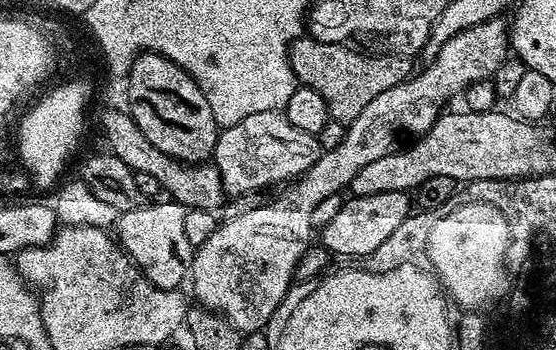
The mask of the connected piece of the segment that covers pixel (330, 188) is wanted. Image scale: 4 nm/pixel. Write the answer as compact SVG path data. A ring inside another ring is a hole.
M501 17L488 19L471 29L463 29L455 33L455 37L447 46L436 48L434 55L437 56L426 71L421 71L418 75L416 72L404 83L387 89L387 93L379 93L379 97L375 97L373 102L372 113L369 111L359 113L359 117L355 117L352 125L347 126L346 137L342 144L330 151L322 150L315 165L311 165L311 169L304 171L296 181L290 182L284 188L286 191L274 203L265 203L262 207L241 211L238 215L231 216L226 223L225 220L218 222L215 233L211 233L211 237L207 237L207 241L203 241L203 245L193 252L191 284L193 283L193 295L197 298L194 300L206 311L222 315L228 323L235 325L235 329L242 333L260 332L267 328L265 326L268 325L269 318L280 309L289 286L294 286L293 274L299 265L299 257L303 257L305 250L311 246L309 234L313 231L313 214L316 213L317 206L324 199L339 194L341 190L344 192L355 177L355 173L359 173L359 169L371 165L371 161L379 161L379 157L387 157L392 151L398 150L402 142L401 135L409 135L408 137L425 135L427 129L431 129L431 125L435 125L435 121L442 115L444 107L441 106L452 95L460 96L465 88L475 81L493 79L499 65L503 65L511 55L511 35L507 30L506 20L505 23L503 20L504 18ZM407 117L413 117L413 120L409 125L403 125Z

